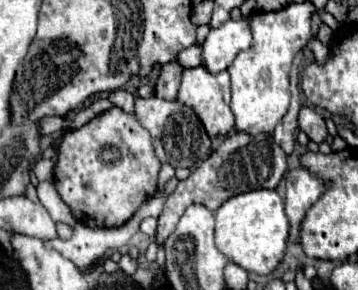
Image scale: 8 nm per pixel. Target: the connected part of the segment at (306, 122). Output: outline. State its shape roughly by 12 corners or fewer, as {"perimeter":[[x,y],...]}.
{"perimeter":[[300,108],[298,126],[316,144],[328,138],[326,122],[314,108]]}

